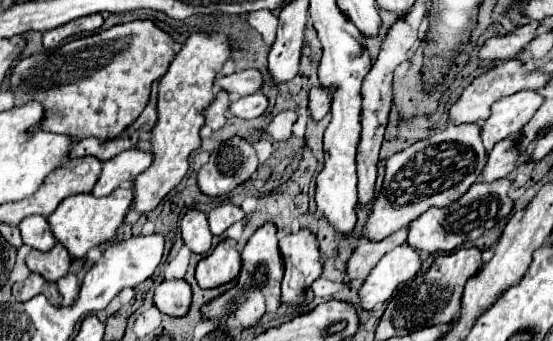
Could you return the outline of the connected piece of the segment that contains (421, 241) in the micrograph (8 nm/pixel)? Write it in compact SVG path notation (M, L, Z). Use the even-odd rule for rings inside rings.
M501 178L495 182L475 182L467 194L455 200L451 206L429 208L421 218L409 224L407 244L415 246L423 254L433 254L439 250L455 250L467 240L479 238L485 230L493 228L499 220L503 220L513 210L513 200L509 198L509 188L515 186L515 180Z

